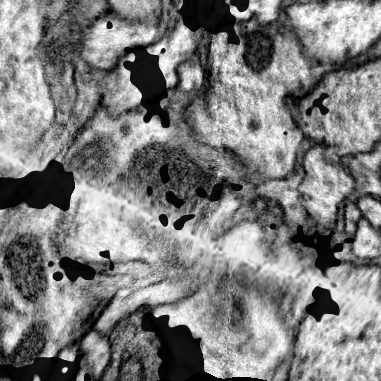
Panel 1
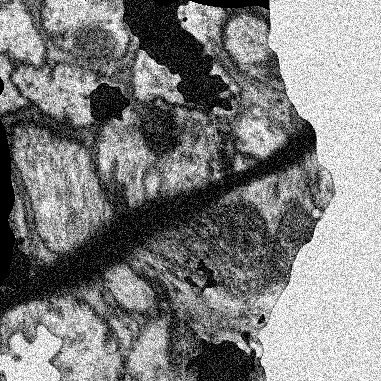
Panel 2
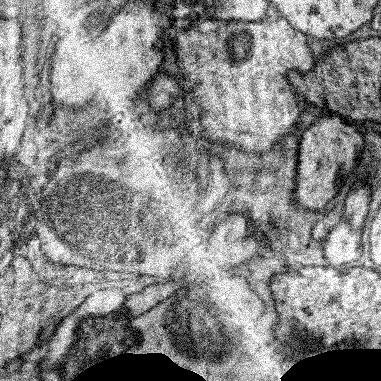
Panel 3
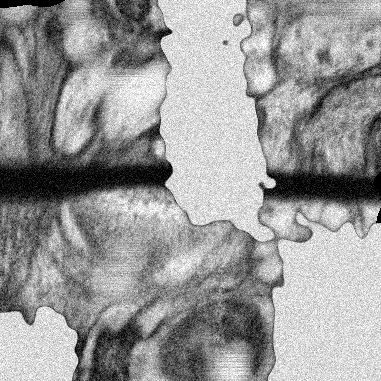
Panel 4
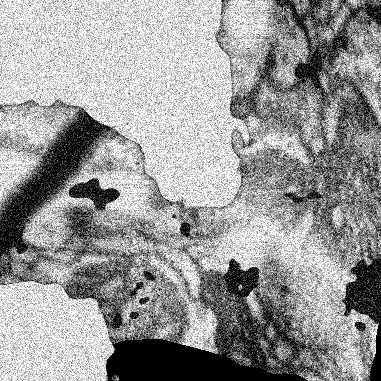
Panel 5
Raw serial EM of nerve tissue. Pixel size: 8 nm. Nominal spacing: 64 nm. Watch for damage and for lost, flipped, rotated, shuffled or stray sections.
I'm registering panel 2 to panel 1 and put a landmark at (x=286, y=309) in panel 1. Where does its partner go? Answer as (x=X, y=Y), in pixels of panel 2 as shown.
(x=136, y=334)

